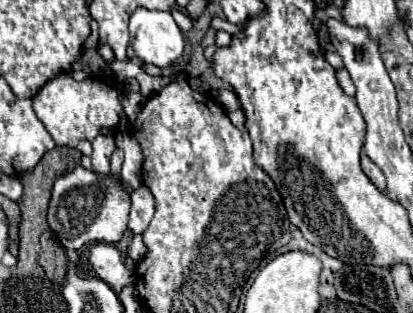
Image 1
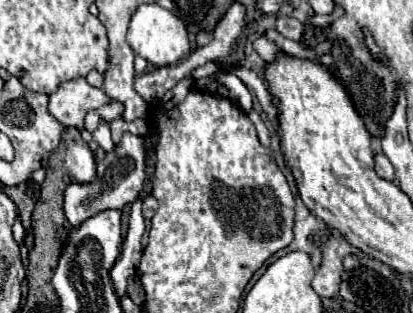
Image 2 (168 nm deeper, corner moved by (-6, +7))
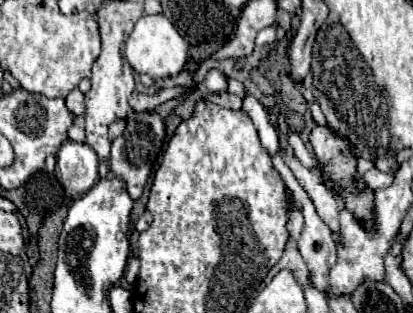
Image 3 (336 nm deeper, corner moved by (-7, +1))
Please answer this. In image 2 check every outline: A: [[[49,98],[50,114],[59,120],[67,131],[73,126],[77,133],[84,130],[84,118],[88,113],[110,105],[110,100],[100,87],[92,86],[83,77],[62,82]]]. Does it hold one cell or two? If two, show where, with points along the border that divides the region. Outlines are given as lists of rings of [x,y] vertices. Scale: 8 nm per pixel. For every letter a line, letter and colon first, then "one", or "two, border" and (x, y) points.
A: one

